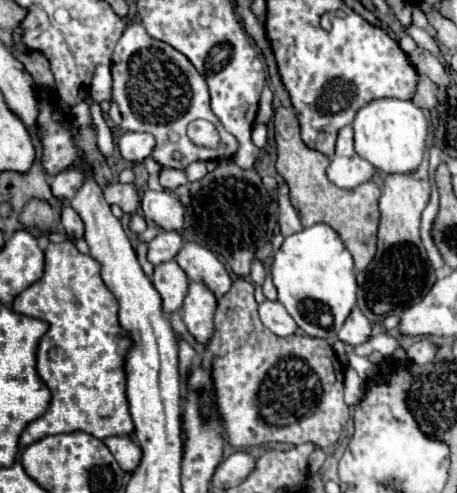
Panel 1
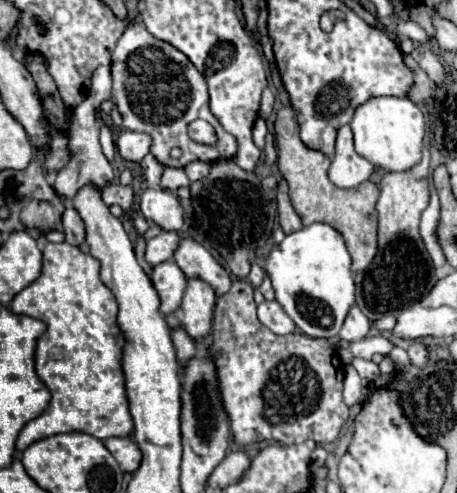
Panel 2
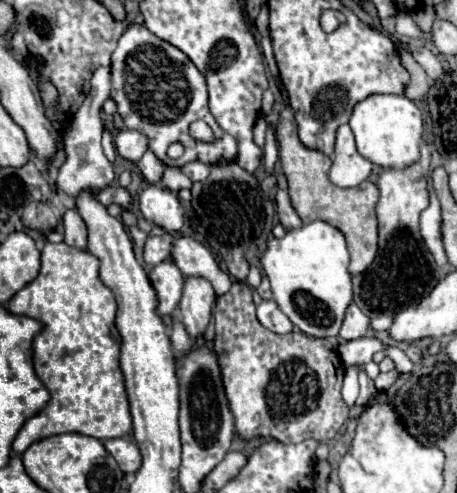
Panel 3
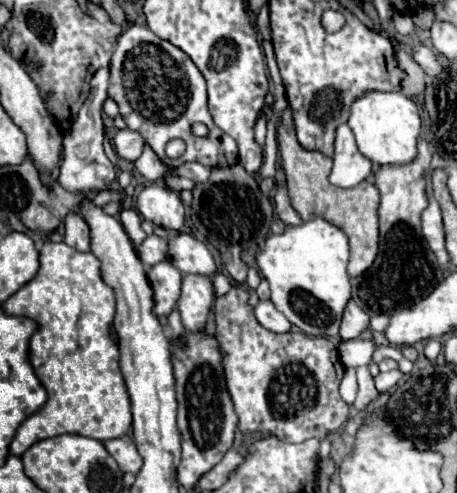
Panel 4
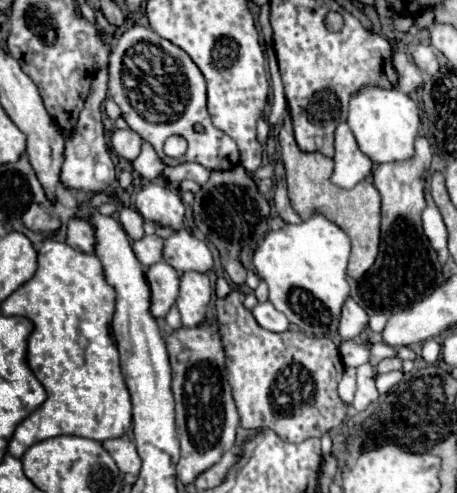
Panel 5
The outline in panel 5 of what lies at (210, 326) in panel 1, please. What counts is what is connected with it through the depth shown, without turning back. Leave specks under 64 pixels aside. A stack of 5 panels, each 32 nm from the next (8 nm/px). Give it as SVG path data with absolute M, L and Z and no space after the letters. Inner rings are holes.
M184 272L180 276L180 292L176 298L176 306L182 314L182 324L188 328L200 324L206 316L210 298L212 288L208 276L202 272Z

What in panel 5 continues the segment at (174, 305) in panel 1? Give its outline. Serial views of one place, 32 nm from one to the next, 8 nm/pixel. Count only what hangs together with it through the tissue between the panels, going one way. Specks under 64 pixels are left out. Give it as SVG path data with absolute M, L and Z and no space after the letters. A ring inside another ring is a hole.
M156 262L146 270L146 282L150 286L150 314L158 320L164 318L168 308L178 296L180 274L166 262Z

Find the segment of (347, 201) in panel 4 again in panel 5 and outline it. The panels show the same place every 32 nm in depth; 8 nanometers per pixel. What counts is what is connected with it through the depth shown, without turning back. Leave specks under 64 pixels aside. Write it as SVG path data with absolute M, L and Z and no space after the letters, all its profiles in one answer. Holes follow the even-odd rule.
M290 116L284 118L284 126L280 128L278 140L280 140L280 156L282 156L282 162L286 168L288 196L290 196L292 208L296 210L296 214L302 220L308 220L308 216L318 212L318 214L326 216L328 220L332 220L336 226L340 226L352 242L348 274L352 278L362 278L372 268L372 264L378 256L378 246L380 246L380 204L382 202L380 202L380 194L376 192L374 184L370 180L362 180L350 190L334 186L330 182L332 170L334 170L332 158L326 158L320 152L312 152L312 154L300 152L296 140L294 140Z

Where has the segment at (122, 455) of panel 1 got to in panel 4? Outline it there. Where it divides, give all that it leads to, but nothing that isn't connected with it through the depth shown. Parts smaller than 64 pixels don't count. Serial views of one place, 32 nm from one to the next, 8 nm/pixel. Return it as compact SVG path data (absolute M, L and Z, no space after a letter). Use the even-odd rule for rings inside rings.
M122 436L122 438L114 438L114 440L106 440L104 448L118 462L122 472L138 474L138 470L142 468L142 460L140 460L140 454L138 454L136 444L134 444L132 438Z

